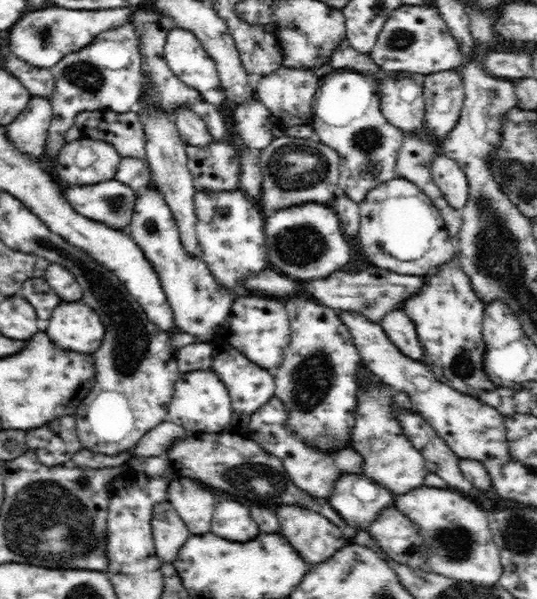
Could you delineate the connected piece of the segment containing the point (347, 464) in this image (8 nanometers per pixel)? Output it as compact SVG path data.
M276 397L263 404L256 413L252 413L250 419L252 419L250 439L281 459L294 485L306 491L307 494L328 499L342 473L354 473L356 476L361 476L365 458L361 452L353 448L353 443L348 447L338 447L326 452L309 447L300 435L289 431L288 411Z

